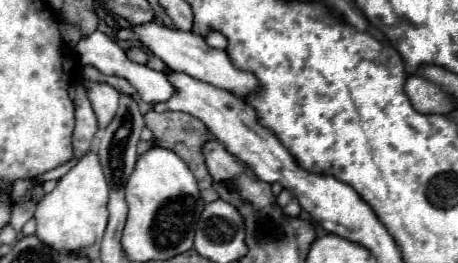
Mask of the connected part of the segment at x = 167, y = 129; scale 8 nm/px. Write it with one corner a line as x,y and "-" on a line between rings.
150,109
150,111
144,115
144,123
146,123
146,127
154,133
154,139
156,139
156,141
150,141
150,143
144,143
144,141
142,141
142,143
138,145
138,153
148,151
148,147
152,147
152,145
166,147
166,149
174,151
176,155
180,155
180,157
186,161
186,165
192,169
194,177
198,179
202,199
204,199
206,203
216,201
216,199
218,199
218,193
212,189
212,177
210,177
210,173
208,173
206,165
204,165
204,157
202,157
202,145
204,145
206,141
214,139
214,137
212,137
212,135
210,135
210,131
204,127
204,123
202,123
200,119
196,119
196,117
188,115
188,113
180,113
180,111
156,113
154,109

